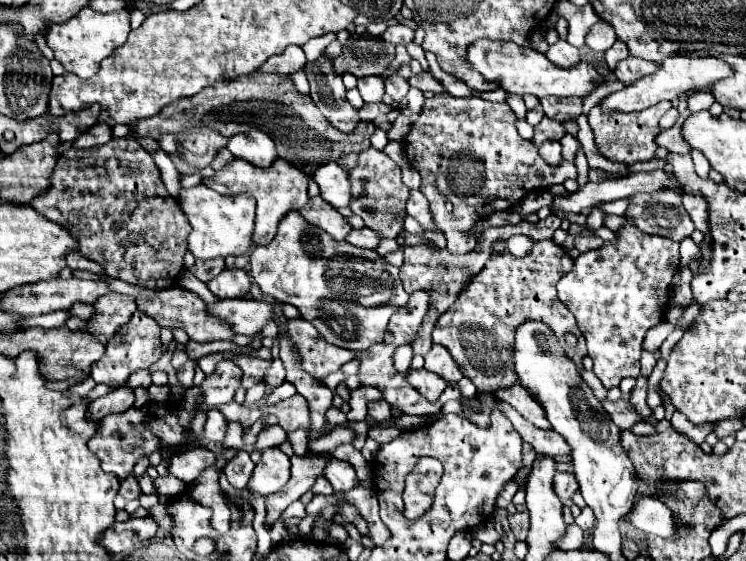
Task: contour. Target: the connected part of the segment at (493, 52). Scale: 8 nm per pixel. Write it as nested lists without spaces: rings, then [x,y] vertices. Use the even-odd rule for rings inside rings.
[[[480,39],[468,45],[466,49],[466,61],[476,69],[486,81],[496,81],[498,89],[516,93],[516,95],[536,95],[538,99],[556,95],[556,97],[584,97],[594,89],[594,79],[598,77],[596,69],[588,61],[580,61],[578,65],[570,69],[560,69],[554,63],[546,59],[546,55],[534,51],[532,47],[520,47],[516,43],[504,43],[504,41],[490,41]]]

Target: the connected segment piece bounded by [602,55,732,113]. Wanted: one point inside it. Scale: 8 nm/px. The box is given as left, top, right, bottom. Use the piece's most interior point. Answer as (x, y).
(675, 76)

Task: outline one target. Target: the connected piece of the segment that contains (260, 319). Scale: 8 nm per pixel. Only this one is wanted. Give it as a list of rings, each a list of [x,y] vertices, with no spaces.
[[[248,297],[242,299],[224,299],[220,303],[208,305],[210,313],[222,317],[232,325],[240,335],[254,335],[262,331],[270,321],[276,321],[276,305],[266,301],[254,301]]]

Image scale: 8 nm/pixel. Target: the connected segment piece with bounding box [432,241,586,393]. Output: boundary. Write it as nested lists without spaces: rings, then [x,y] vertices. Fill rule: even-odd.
[[[554,241],[536,242],[532,251],[522,258],[512,257],[510,253],[504,253],[498,259],[488,259],[486,267],[458,295],[454,307],[450,307],[446,313],[442,313],[438,317],[438,321],[434,325],[434,331],[432,331],[432,341],[444,345],[450,351],[450,355],[456,359],[456,363],[460,363],[462,373],[468,379],[474,381],[474,385],[478,387],[478,393],[496,391],[496,389],[510,387],[510,385],[516,383],[516,373],[514,373],[514,363],[512,363],[514,331],[524,321],[536,319],[536,321],[544,321],[554,333],[558,333],[558,339],[560,339],[560,345],[562,345],[564,353],[576,361],[578,371],[582,373],[584,371],[582,357],[586,355],[586,341],[584,341],[572,313],[564,305],[560,305],[560,299],[556,297],[556,283],[570,269],[572,269],[572,259],[570,259],[568,251],[564,247],[560,247],[560,245],[556,245]],[[566,335],[576,337],[576,347],[574,349],[566,343]]]

